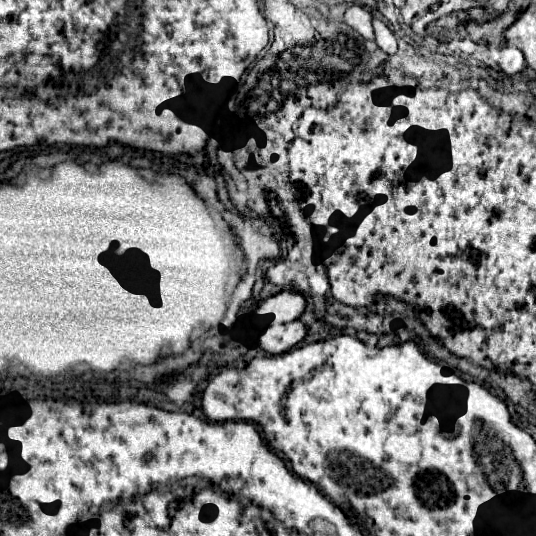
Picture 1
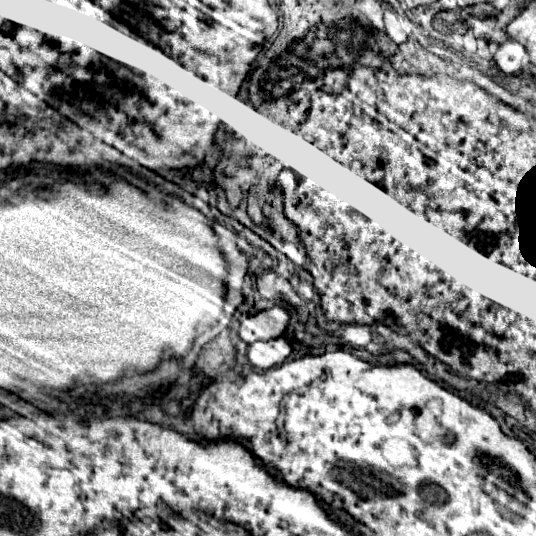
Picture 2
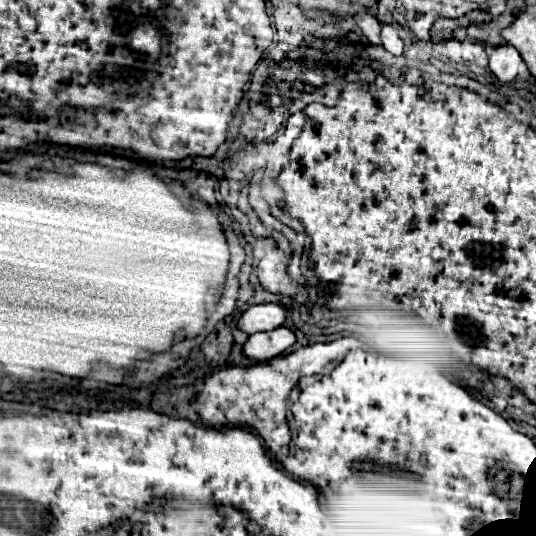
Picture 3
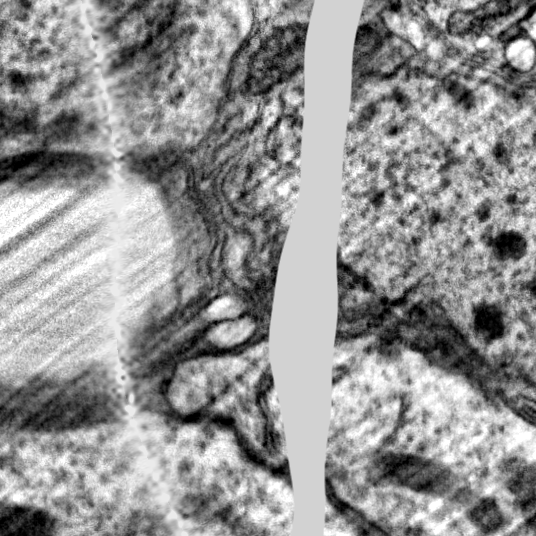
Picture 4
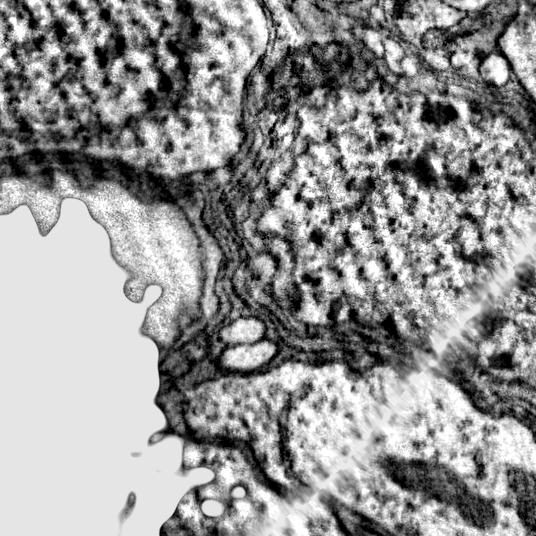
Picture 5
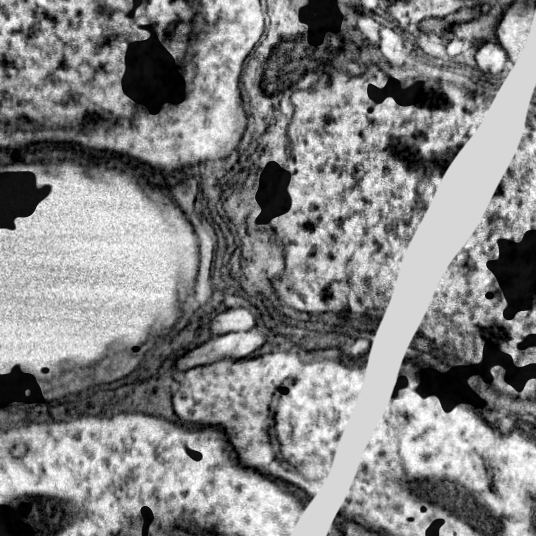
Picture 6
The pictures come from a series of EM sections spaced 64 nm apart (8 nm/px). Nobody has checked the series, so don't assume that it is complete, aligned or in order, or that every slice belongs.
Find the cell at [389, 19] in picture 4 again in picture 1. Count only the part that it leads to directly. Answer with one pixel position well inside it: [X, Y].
[361, 20]

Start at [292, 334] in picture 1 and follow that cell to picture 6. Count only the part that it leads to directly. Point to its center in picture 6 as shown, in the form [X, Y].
[233, 346]

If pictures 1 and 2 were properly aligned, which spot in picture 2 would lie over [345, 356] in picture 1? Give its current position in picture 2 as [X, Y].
[338, 370]

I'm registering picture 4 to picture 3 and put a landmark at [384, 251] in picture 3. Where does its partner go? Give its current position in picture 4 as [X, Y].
[404, 243]

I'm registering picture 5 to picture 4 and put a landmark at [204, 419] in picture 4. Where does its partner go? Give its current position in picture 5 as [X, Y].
[222, 438]

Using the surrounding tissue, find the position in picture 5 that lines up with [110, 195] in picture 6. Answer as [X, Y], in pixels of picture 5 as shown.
[114, 207]

